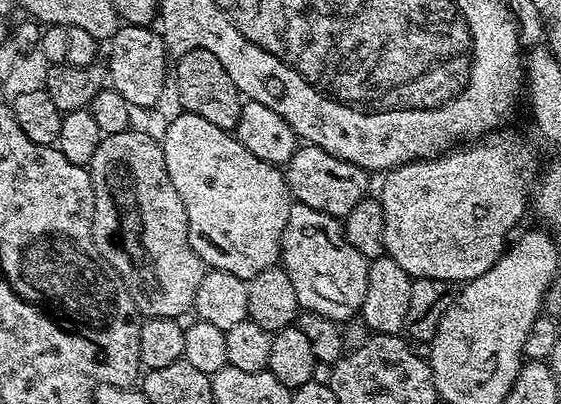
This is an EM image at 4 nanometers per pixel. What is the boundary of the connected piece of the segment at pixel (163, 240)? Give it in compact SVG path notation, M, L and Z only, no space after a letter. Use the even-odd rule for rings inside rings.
M137 129L103 135L100 145L96 145L96 153L92 153L92 161L88 165L88 170L94 190L92 237L96 241L96 249L104 257L106 264L122 278L123 285L128 289L132 301L138 306L139 312L143 316L152 319L178 319L182 317L185 311L189 312L193 308L196 289L200 286L200 281L205 277L208 268L188 241L188 213L184 201L180 201L180 193L176 193L176 185L172 185L172 177L168 177L168 165L164 165L161 142L157 138L153 139L152 136L145 135L142 131L137 131Z

